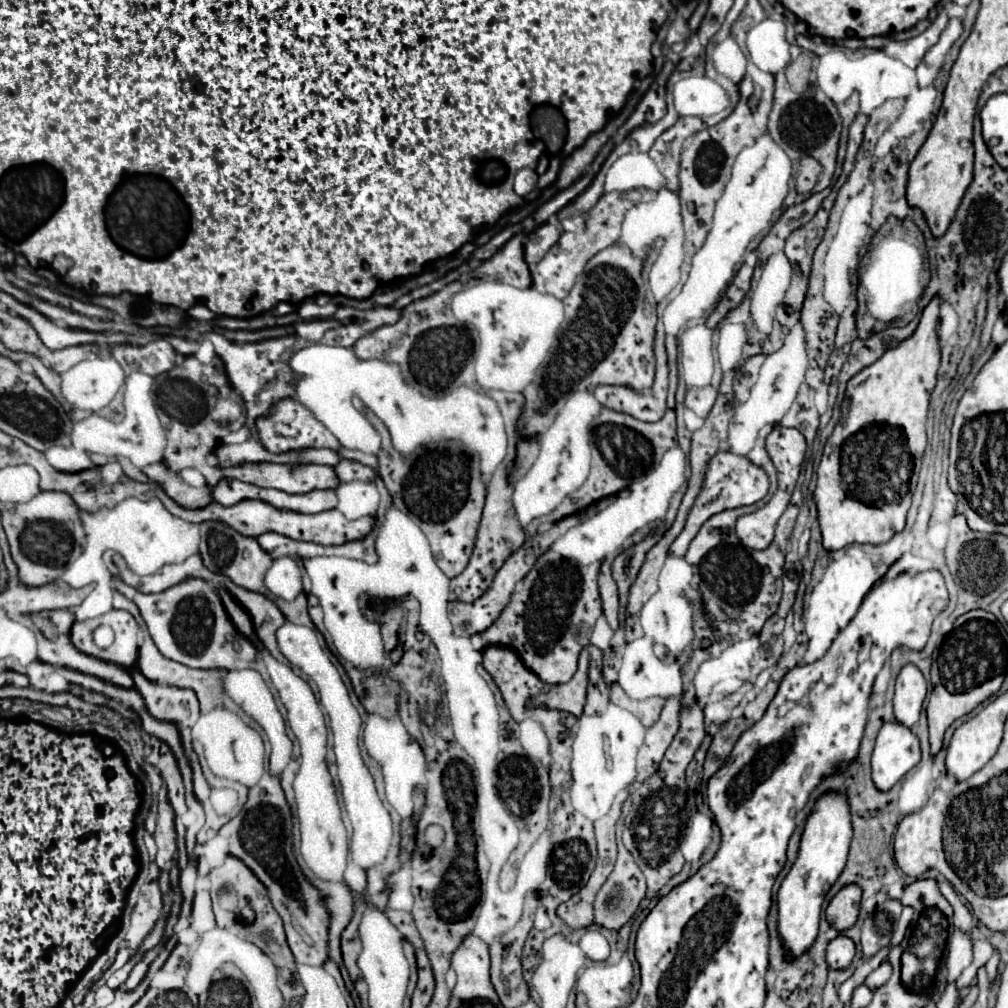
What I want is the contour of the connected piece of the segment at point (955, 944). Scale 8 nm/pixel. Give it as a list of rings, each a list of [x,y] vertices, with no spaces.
[[[954,930],[948,940],[948,954],[946,954],[946,968],[948,968],[948,982],[956,980],[966,966],[972,964],[972,938],[962,930]]]

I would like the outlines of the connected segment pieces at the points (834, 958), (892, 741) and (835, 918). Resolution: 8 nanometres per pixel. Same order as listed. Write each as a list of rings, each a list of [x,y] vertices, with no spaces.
[[[844,934],[836,936],[826,948],[826,960],[830,968],[836,968],[836,970],[848,968],[852,958],[854,958],[854,942]]]
[[[884,722],[872,752],[872,780],[878,790],[890,790],[908,770],[920,762],[920,740],[900,726],[900,722]]]
[[[848,884],[844,886],[828,904],[826,908],[826,918],[828,922],[836,928],[836,930],[846,930],[850,928],[856,918],[858,918],[858,910],[860,910],[860,898],[862,898],[862,890],[856,884]]]

